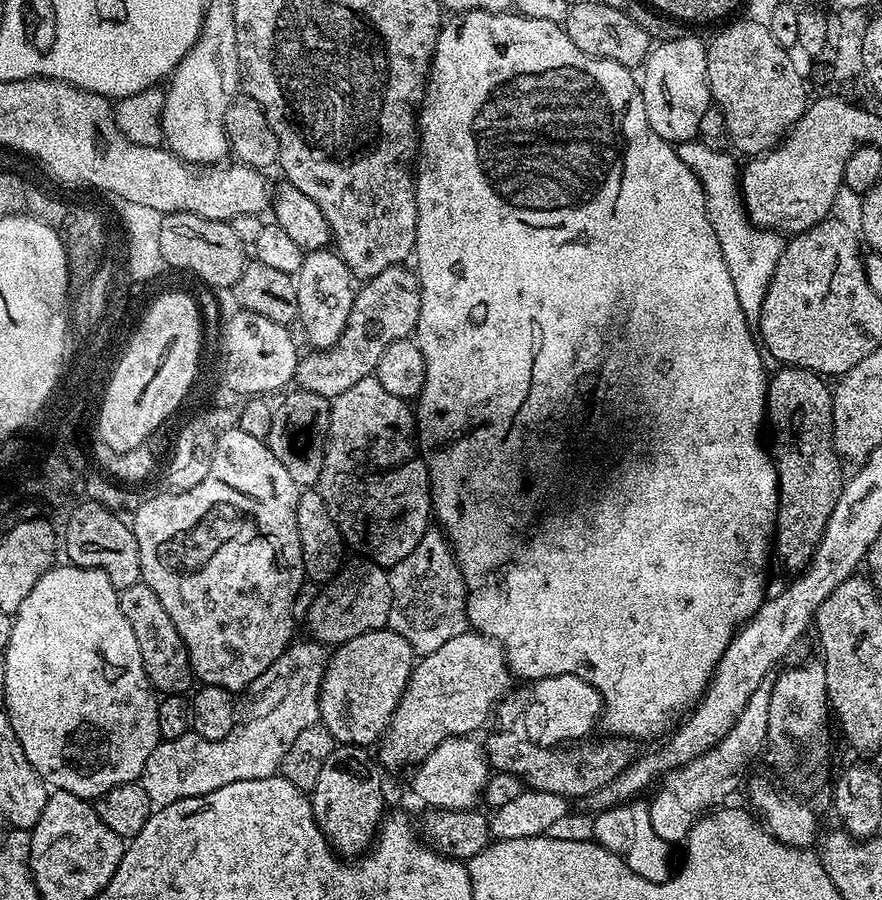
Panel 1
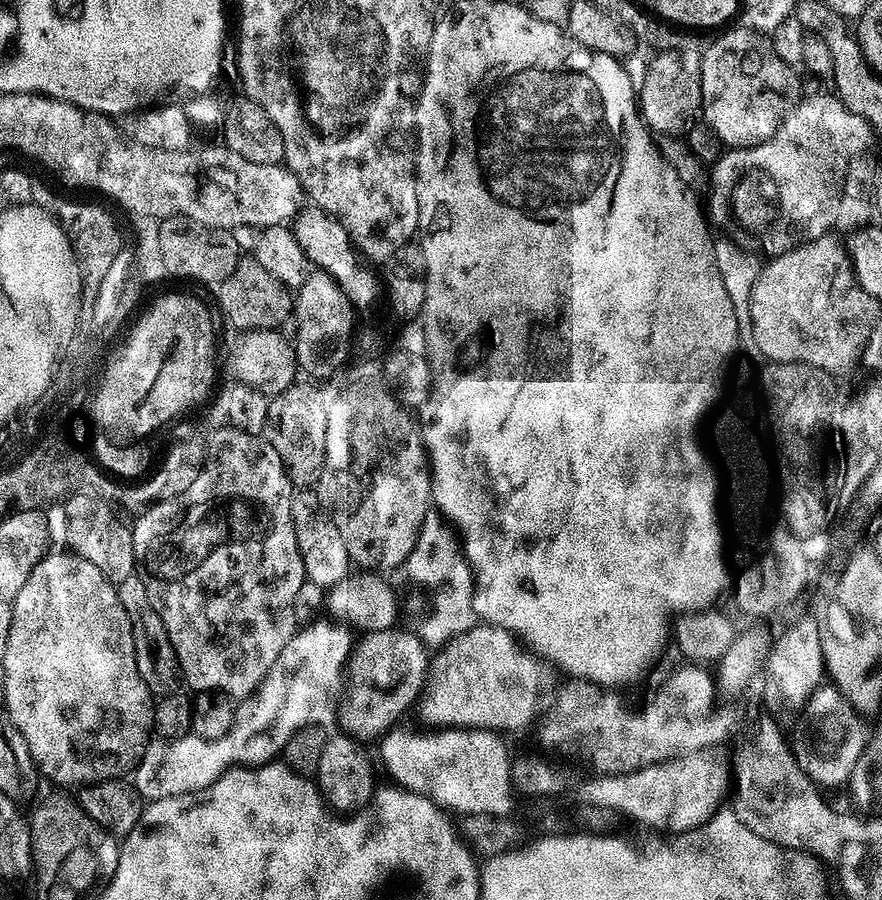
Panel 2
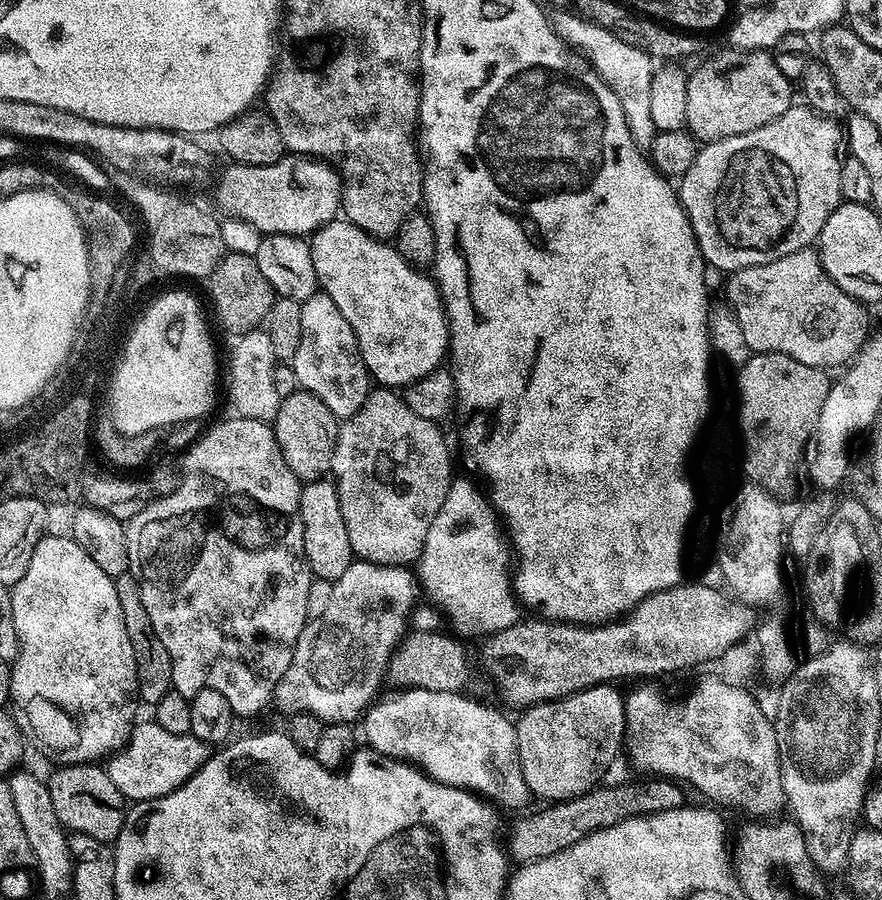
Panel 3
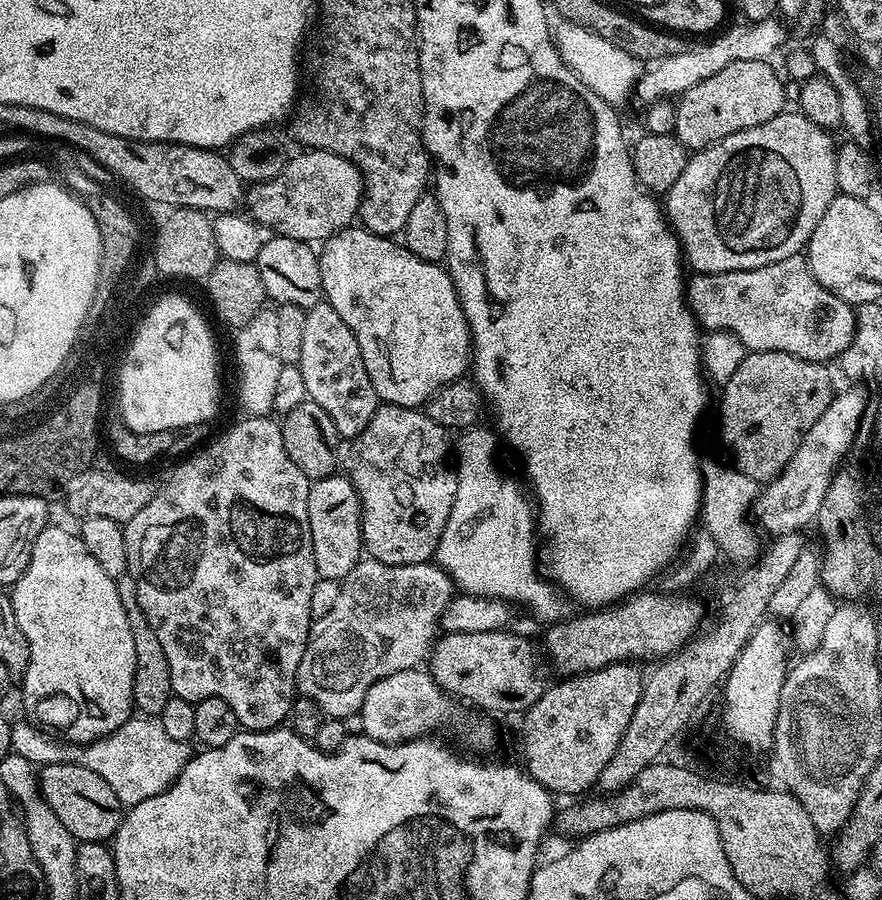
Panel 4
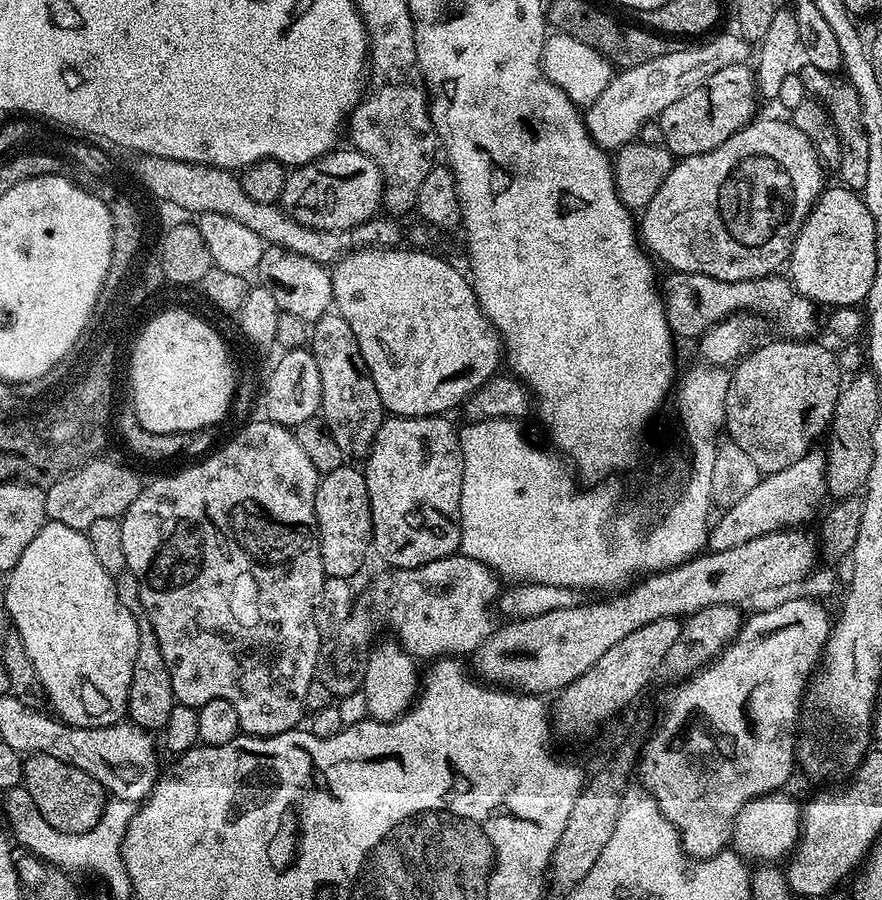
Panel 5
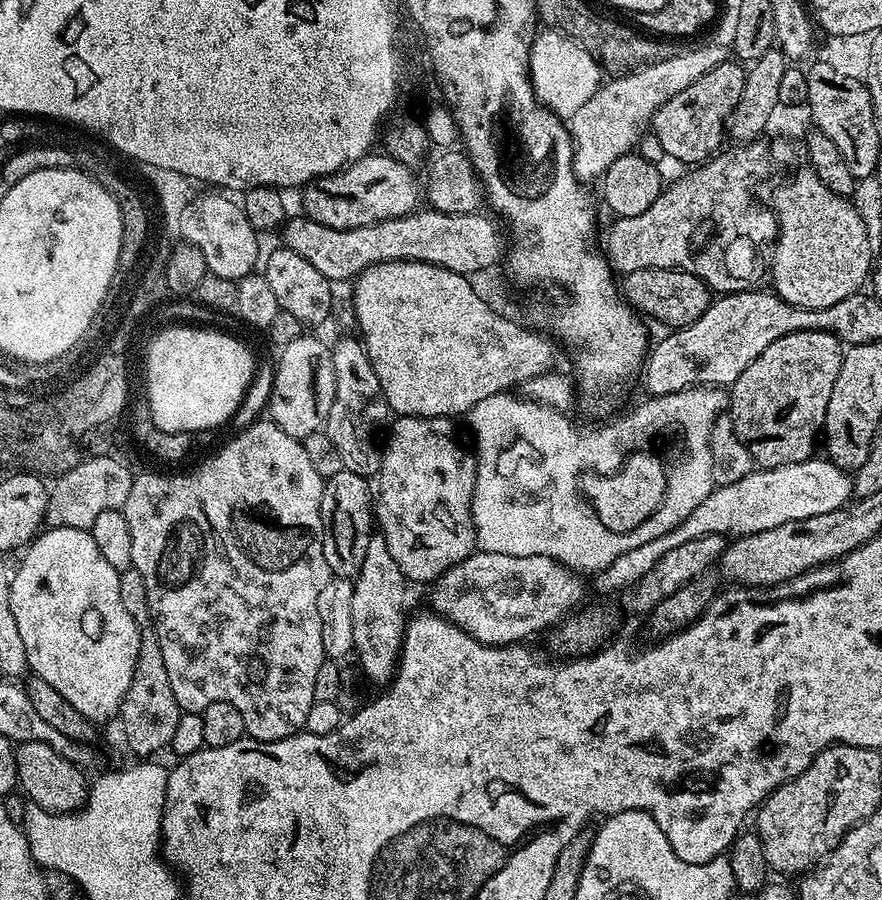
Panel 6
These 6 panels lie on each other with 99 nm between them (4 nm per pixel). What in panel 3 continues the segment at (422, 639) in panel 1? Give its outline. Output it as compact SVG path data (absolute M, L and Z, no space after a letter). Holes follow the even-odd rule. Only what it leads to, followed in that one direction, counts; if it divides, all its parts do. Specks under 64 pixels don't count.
M453 479L442 510L430 522L419 568L418 584L423 595L425 592L429 602L448 615L451 631L457 637L487 638L521 619L522 608L510 579L510 552L502 539L498 517L489 497L485 493L483 496L470 481Z

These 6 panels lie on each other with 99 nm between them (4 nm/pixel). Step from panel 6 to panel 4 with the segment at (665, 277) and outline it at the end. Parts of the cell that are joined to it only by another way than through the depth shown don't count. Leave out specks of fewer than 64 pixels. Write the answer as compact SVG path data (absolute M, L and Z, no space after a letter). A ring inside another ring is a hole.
M803 255L782 258L782 262L770 262L770 266L758 266L754 270L693 275L686 284L686 299L701 329L733 332L748 352L785 352L817 362L839 358L852 343L858 323L858 317L852 313L855 312L853 305L819 284Z

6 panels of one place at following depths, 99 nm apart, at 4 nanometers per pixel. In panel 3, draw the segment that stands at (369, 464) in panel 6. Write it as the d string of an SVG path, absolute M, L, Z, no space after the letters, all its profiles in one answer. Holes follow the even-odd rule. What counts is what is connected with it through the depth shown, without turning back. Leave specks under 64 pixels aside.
M319 290L302 301L300 325L302 342L298 342L298 350L290 362L296 375L296 383L303 391L314 394L322 402L326 402L337 421L346 421L358 414L358 410L362 410L362 402L366 402L370 391L368 367L360 361L354 330L350 330L350 322L342 318L342 310L334 306L334 298Z

